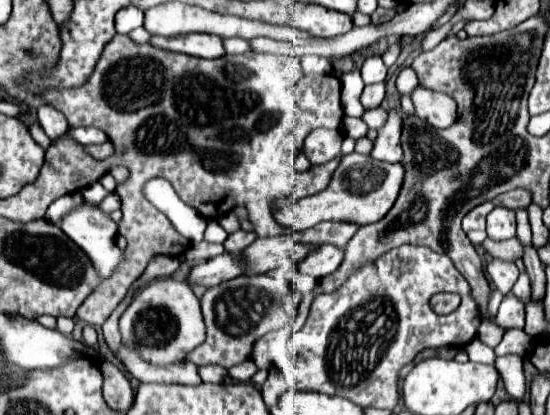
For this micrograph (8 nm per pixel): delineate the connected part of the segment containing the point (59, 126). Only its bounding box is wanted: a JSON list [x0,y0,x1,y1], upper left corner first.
[37,106,69,140]

